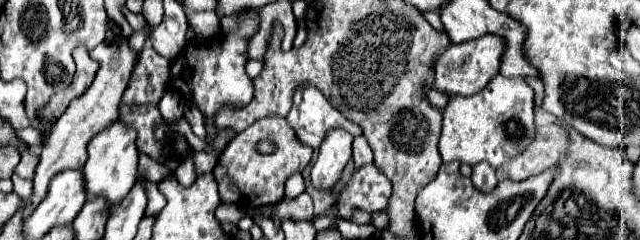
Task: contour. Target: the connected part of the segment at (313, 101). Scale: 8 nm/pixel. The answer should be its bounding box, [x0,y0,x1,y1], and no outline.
[285,85,361,149]

